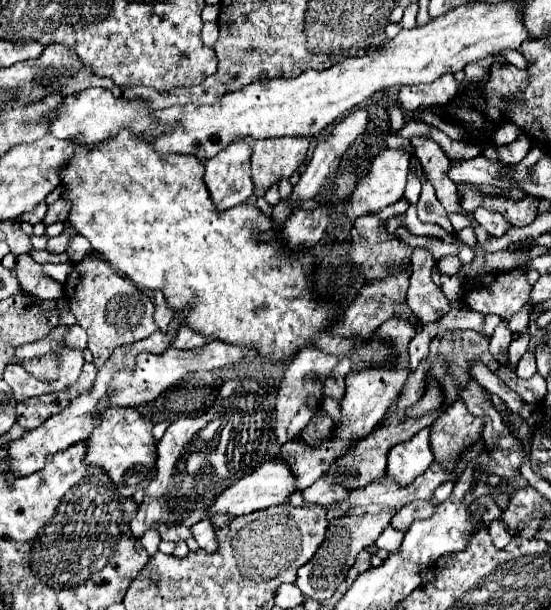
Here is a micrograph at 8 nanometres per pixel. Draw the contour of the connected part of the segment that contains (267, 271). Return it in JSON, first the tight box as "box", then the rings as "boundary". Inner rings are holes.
{"box":[60,130,392,372],"boundary":[[[120,130],[118,136],[108,138],[104,142],[94,144],[90,150],[80,150],[76,152],[70,162],[60,170],[60,186],[62,186],[62,198],[68,200],[72,204],[70,214],[68,214],[68,224],[74,232],[78,232],[80,236],[84,236],[92,248],[94,254],[104,258],[106,262],[110,262],[118,272],[122,272],[124,276],[128,276],[136,286],[140,288],[148,288],[148,290],[162,290],[166,296],[166,302],[170,304],[170,308],[174,308],[176,312],[184,310],[186,306],[190,308],[188,316],[186,316],[186,324],[204,334],[204,336],[212,336],[212,338],[220,338],[224,342],[232,342],[232,344],[242,344],[242,346],[250,346],[256,348],[262,356],[272,358],[272,360],[282,360],[286,356],[290,356],[294,350],[308,346],[308,344],[316,344],[318,348],[322,348],[328,354],[334,354],[338,358],[344,356],[352,356],[352,372],[366,368],[366,366],[376,366],[376,364],[384,364],[392,360],[392,352],[388,350],[386,344],[382,342],[372,342],[368,346],[364,346],[364,340],[348,340],[348,338],[336,338],[332,334],[328,334],[328,326],[330,322],[336,318],[336,314],[330,310],[332,306],[326,302],[318,302],[312,296],[312,270],[314,270],[314,260],[310,254],[302,254],[302,256],[286,256],[280,252],[282,248],[282,236],[276,236],[272,242],[256,242],[256,238],[252,238],[252,230],[256,234],[256,230],[268,230],[268,214],[262,214],[252,202],[248,202],[248,206],[234,206],[232,210],[226,210],[224,214],[216,214],[216,210],[212,210],[212,200],[208,198],[208,188],[204,186],[204,164],[190,154],[160,154],[158,150],[154,150],[152,142],[146,142],[140,138],[136,138],[136,134],[132,130]]]}

